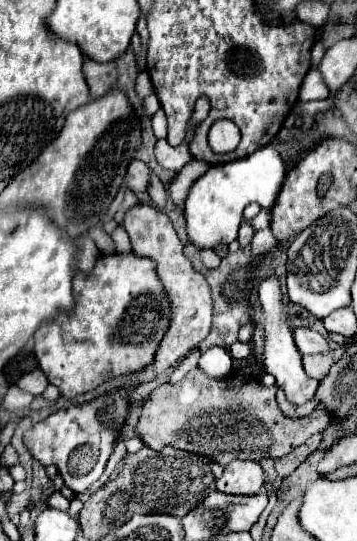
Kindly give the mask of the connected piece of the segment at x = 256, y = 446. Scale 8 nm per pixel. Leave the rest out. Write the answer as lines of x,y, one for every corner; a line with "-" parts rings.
193,368
177,384
163,384
151,394
151,398
143,406
143,414
137,424
137,434
139,434
139,438
143,438
143,442
149,448
153,448
157,452
163,450
165,446
173,446
179,450
189,450
189,452
209,456
209,458
217,460
219,464
227,466
231,460
237,460
237,458
239,460
257,460
257,462
261,458
269,458
269,456
281,458
287,452
291,452
293,448
301,446
313,434
319,434
335,424
335,416
329,410
325,410
323,404
317,404
313,414
309,414
305,418
285,416
277,406
275,390
277,390
277,386
265,388
265,386
261,386
259,380
255,380
255,378
245,380
237,372
231,372
223,380
211,380
199,368

